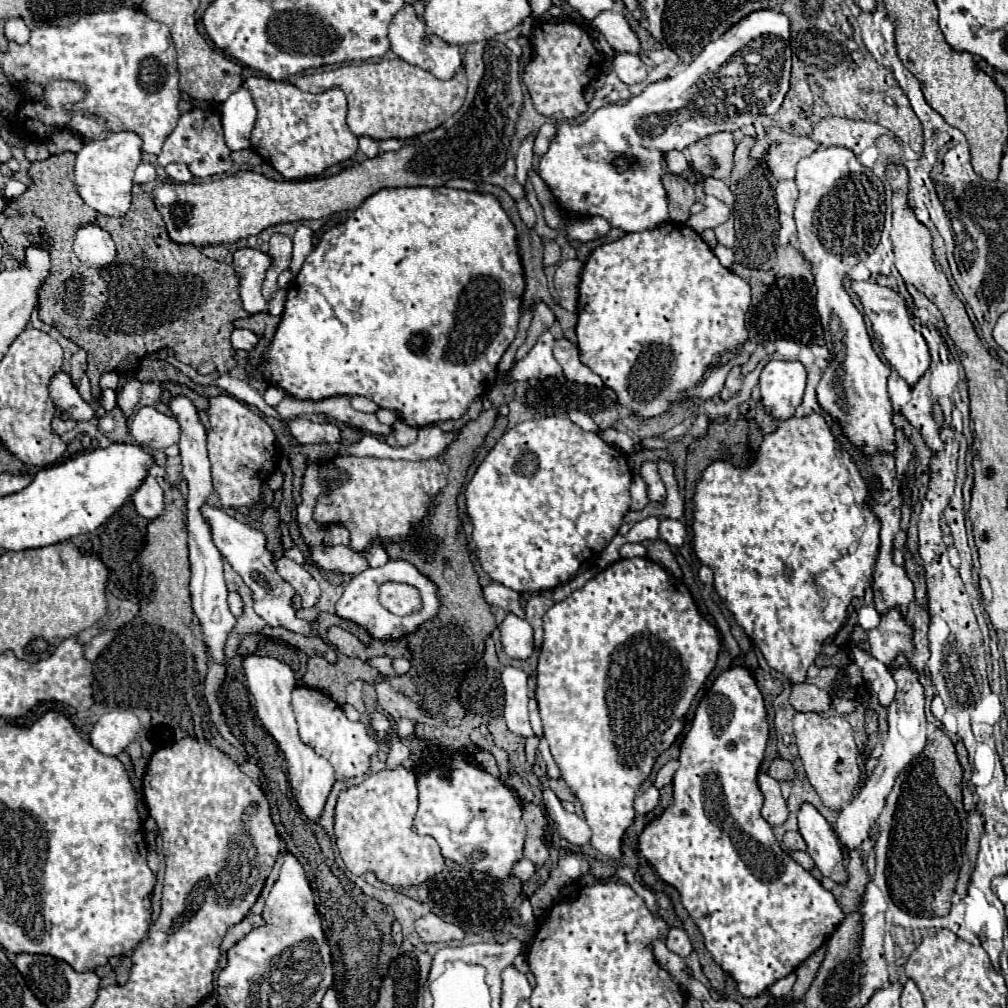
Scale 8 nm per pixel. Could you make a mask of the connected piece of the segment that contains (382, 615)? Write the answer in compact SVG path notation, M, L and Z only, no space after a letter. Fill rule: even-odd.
M389 559L383 567L377 567L377 569L367 569L359 575L355 575L349 585L345 587L345 593L341 595L341 599L337 601L335 605L335 615L339 615L341 619L349 619L353 623L357 623L359 627L363 627L373 639L381 639L381 641L397 641L405 635L411 635L421 623L429 621L431 617L437 615L441 607L441 601L439 601L439 593L437 593L437 585L423 573L417 571L415 565L411 565L409 561L393 561ZM385 581L399 581L399 583L409 583L413 587L419 589L421 593L421 599L423 599L423 607L421 611L409 615L409 617L397 617L393 613L389 613L381 603L379 603L379 587L381 583Z

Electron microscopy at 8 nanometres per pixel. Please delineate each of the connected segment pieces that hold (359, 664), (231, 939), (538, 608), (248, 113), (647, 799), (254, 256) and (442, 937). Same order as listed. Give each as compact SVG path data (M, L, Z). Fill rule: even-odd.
M339 653L339 661L335 665L327 663L325 659L309 659L307 673L299 681L299 685L329 693L341 705L343 703L343 691L353 679L377 683L381 679L381 675L369 663L365 663L361 659L349 659L347 655Z
M243 919L241 923L237 923L237 925L225 935L225 939L223 939L223 943L221 943L221 961L218 963L219 970L227 965L227 951L229 951L237 941L241 941L251 929L253 929L251 921L249 921L249 919Z
M531 595L531 599L527 601L525 607L525 619L531 623L533 631L535 631L535 651L541 651L541 643L543 643L543 627L541 627L541 617L545 615L545 611L553 605L553 599L543 597L543 595Z
M231 97L231 105L221 105L219 109L225 143L231 151L247 149L251 127L255 123L255 107L243 107L243 97Z
M651 785L647 791L639 793L635 799L635 811L637 813L649 813L659 805L659 789Z
M237 249L233 255L233 269L239 277L239 297L247 313L267 311L267 301L261 295L261 283L265 271L271 265L271 257L257 249Z
M433 913L417 919L415 929L425 943L451 943L451 941L461 941L465 937L465 933L459 927L445 923Z

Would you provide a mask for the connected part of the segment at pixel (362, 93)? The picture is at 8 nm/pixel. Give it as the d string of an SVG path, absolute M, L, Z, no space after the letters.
M385 57L381 61L365 61L359 65L341 65L331 71L311 71L301 75L295 85L301 91L323 93L331 87L341 87L349 101L347 125L357 137L371 139L409 139L443 125L453 113L457 113L465 101L467 77L465 67L443 81L429 71L413 67L399 57Z

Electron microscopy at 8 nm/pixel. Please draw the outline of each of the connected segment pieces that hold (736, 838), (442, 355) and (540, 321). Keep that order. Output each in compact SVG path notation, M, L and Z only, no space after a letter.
M731 667L731 669L725 669L717 675L717 679L713 681L711 689L707 691L707 695L701 699L697 711L695 711L695 717L693 717L693 723L691 723L691 729L687 731L683 743L681 743L681 765L675 773L675 783L673 783L673 791L675 791L675 803L671 807L667 807L667 811L657 817L655 821L651 821L643 833L639 835L639 855L643 855L659 873L659 877L663 881L667 881L669 885L673 885L679 895L681 895L681 903L683 907L689 911L691 919L697 923L699 931L705 935L705 947L707 951L713 955L713 961L725 971L729 973L735 983L737 983L737 991L741 997L757 997L761 995L763 991L767 991L775 981L783 979L785 975L793 973L809 955L813 955L821 945L825 945L825 941L833 935L833 931L839 927L839 923L843 921L843 911L841 907L837 905L835 897L831 891L827 891L809 871L805 871L799 863L795 863L791 859L789 853L785 853L773 831L771 831L771 825L761 817L761 807L763 807L763 793L759 791L759 785L757 785L757 773L759 773L759 763L763 759L763 753L765 753L765 743L769 739L769 723L767 723L767 711L765 711L765 703L763 703L763 695L753 679L753 675L749 673L749 669L745 667Z
M391 187L377 191L375 195L365 199L345 223L323 233L319 245L305 259L297 279L293 277L293 281L289 283L281 323L275 331L273 341L267 347L267 353L263 355L263 363L257 367L261 371L261 377L271 385L281 387L287 395L295 399L319 401L335 395L371 397L379 407L395 411L411 427L427 427L439 421L463 417L469 405L497 383L497 363L501 361L501 355L517 333L525 279L515 241L515 227L493 195L449 187Z
M539 303L537 307L533 307L533 311L533 321L531 321L527 332L527 341L525 341L523 347L519 347L519 351L517 351L517 355L515 355L515 361L523 359L523 357L529 353L529 349L537 343L539 335L543 335L543 331L549 330L555 322L553 312L551 312L546 304Z

